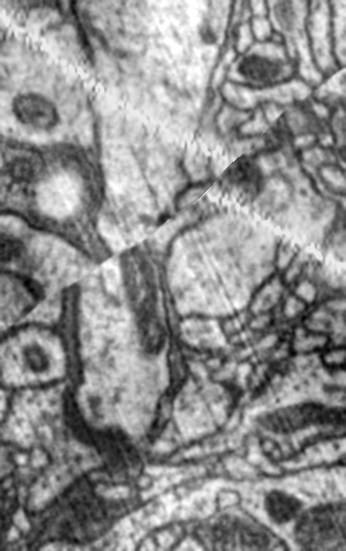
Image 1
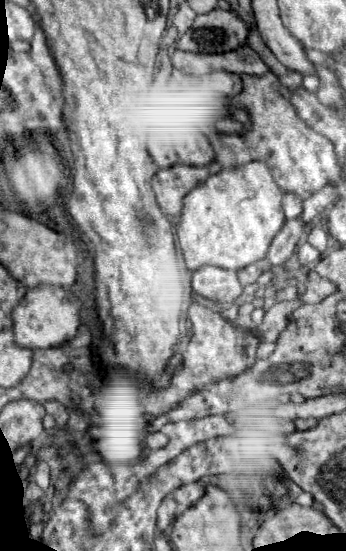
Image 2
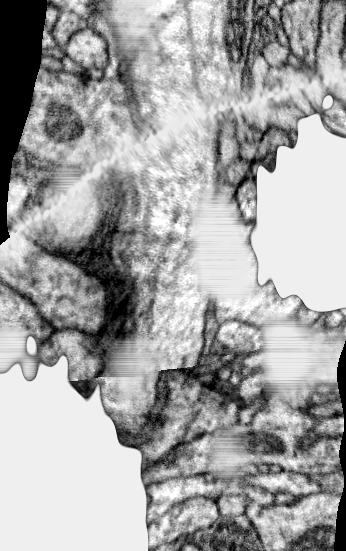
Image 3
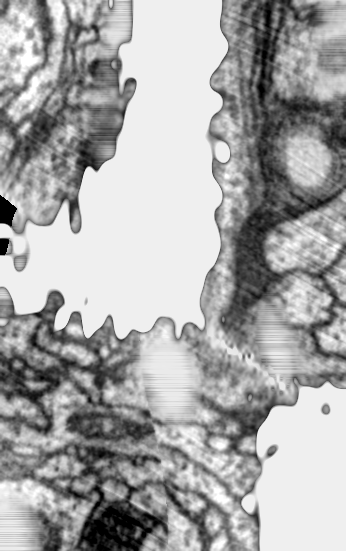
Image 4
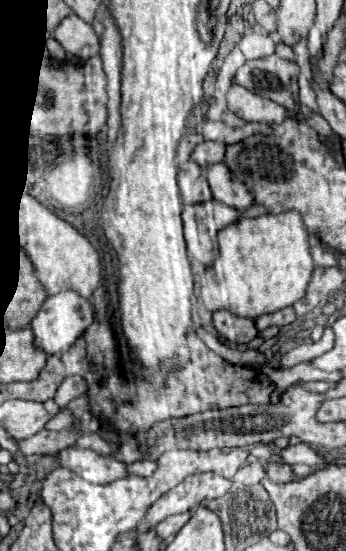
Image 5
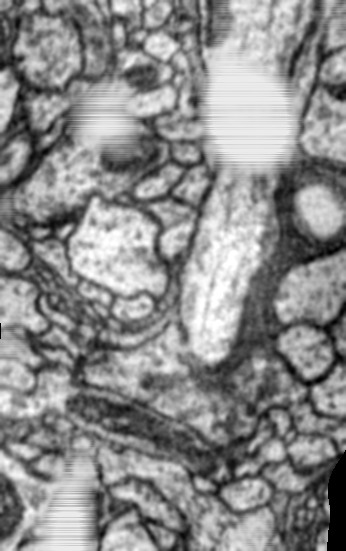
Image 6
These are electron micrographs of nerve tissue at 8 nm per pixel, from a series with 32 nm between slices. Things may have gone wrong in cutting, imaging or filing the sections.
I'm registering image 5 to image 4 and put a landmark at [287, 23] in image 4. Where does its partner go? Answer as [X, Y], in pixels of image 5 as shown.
[96, 66]

